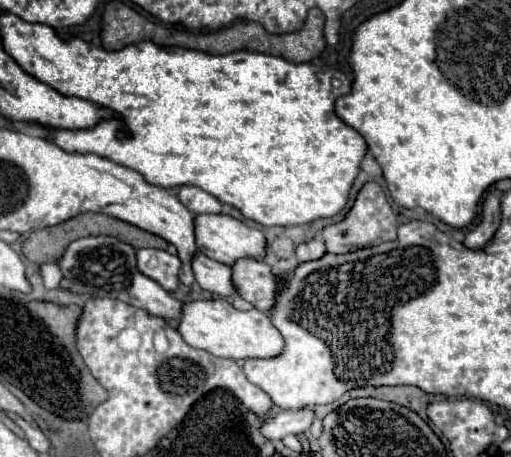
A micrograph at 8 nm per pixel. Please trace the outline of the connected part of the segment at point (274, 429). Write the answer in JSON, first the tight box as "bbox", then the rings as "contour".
{"bbox":[260,409,314,441],"contour":[[[298,409],[298,411],[280,411],[274,417],[264,419],[260,431],[264,437],[280,441],[282,437],[294,433],[306,433],[314,421],[314,411],[312,409]]]}

